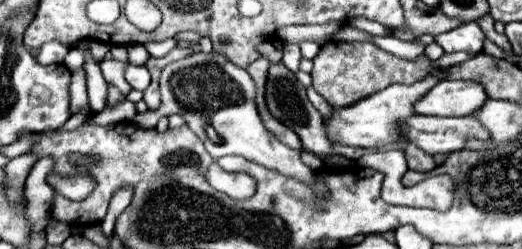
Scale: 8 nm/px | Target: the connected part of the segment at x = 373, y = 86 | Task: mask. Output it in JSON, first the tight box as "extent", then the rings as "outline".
{"extent":[312,42,438,110],"outline":[[[328,42],[320,48],[320,52],[314,58],[314,70],[312,80],[314,88],[320,96],[328,100],[328,104],[334,110],[346,108],[362,100],[364,96],[372,96],[374,92],[380,92],[384,86],[392,84],[414,84],[420,78],[438,72],[438,68],[432,66],[432,62],[426,56],[420,56],[418,60],[402,60],[386,50],[376,48],[370,42]]]}

